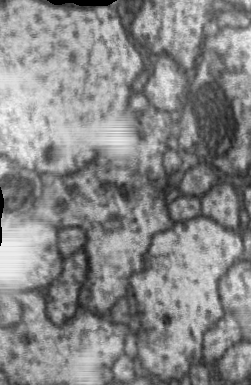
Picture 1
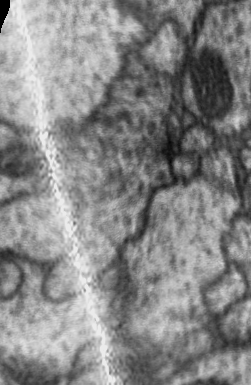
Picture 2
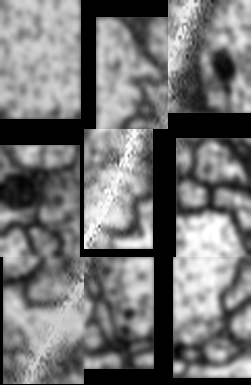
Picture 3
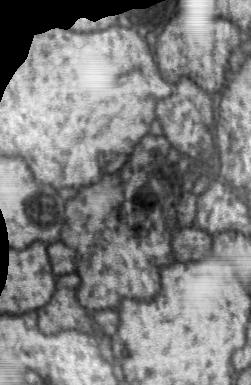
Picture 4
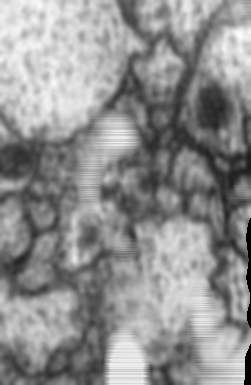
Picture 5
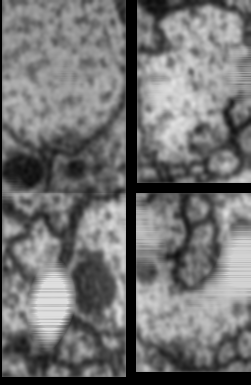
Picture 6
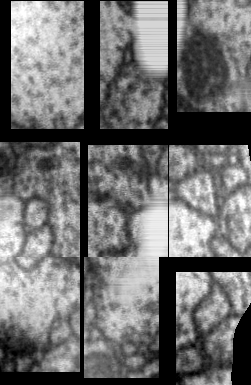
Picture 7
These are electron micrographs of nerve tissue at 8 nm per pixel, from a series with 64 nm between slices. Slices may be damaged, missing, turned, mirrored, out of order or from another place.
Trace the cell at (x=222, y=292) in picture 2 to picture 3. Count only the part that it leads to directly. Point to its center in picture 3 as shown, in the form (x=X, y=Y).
(x=246, y=287)

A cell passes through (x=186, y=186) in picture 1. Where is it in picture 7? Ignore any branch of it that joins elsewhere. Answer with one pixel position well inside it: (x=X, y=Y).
(x=177, y=161)

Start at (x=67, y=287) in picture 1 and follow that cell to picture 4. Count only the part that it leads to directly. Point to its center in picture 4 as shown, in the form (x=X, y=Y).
(x=65, y=312)

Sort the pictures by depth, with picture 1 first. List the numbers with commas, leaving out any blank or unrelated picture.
1, 2, 7, 6, 5, 3, 4

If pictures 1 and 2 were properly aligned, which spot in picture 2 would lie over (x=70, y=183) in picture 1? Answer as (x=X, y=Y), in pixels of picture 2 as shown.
(x=65, y=136)

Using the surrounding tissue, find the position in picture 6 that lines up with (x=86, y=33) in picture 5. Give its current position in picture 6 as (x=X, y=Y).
(x=86, y=39)

